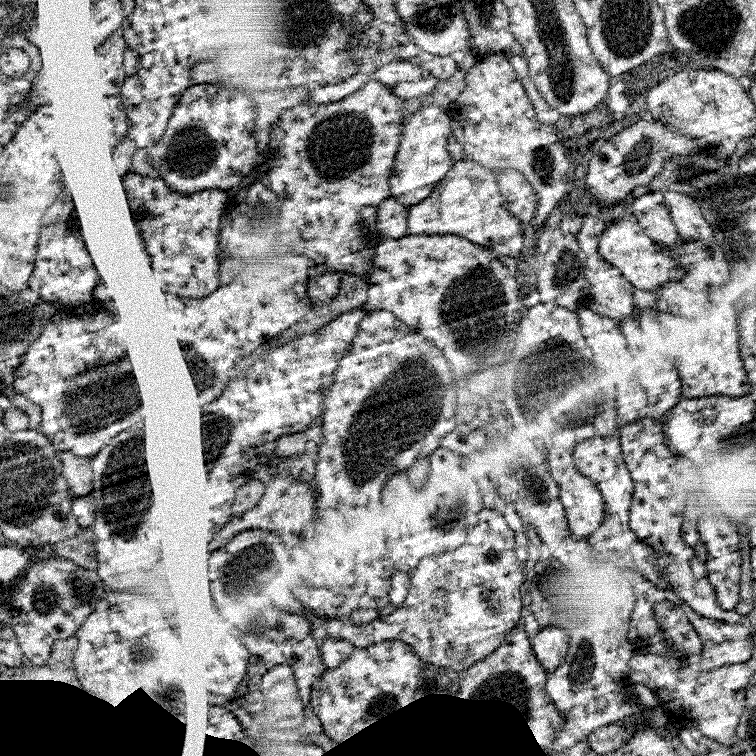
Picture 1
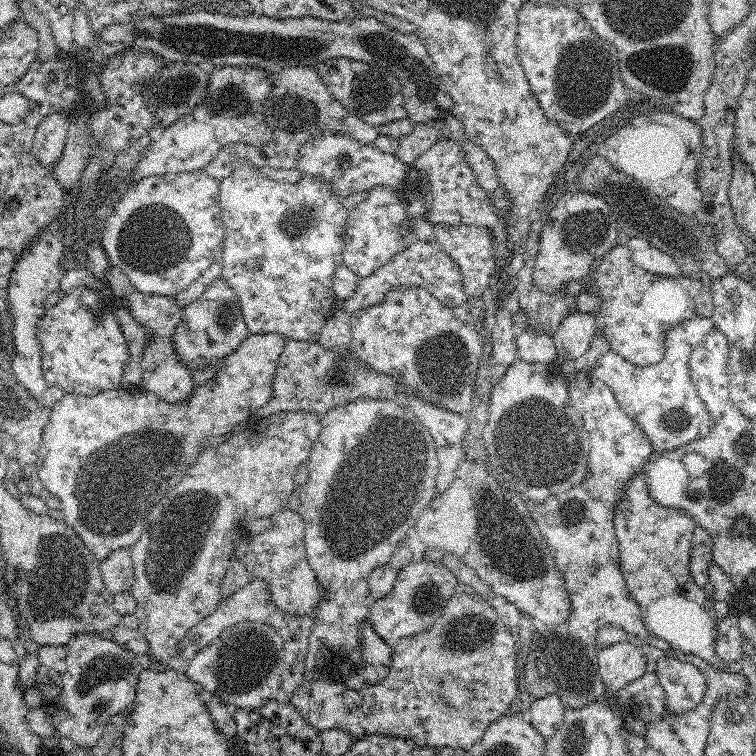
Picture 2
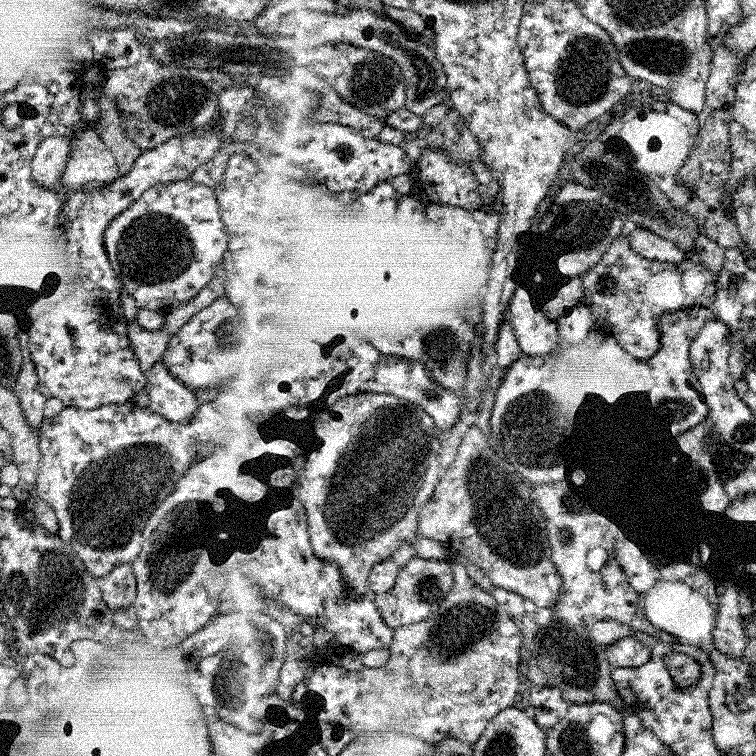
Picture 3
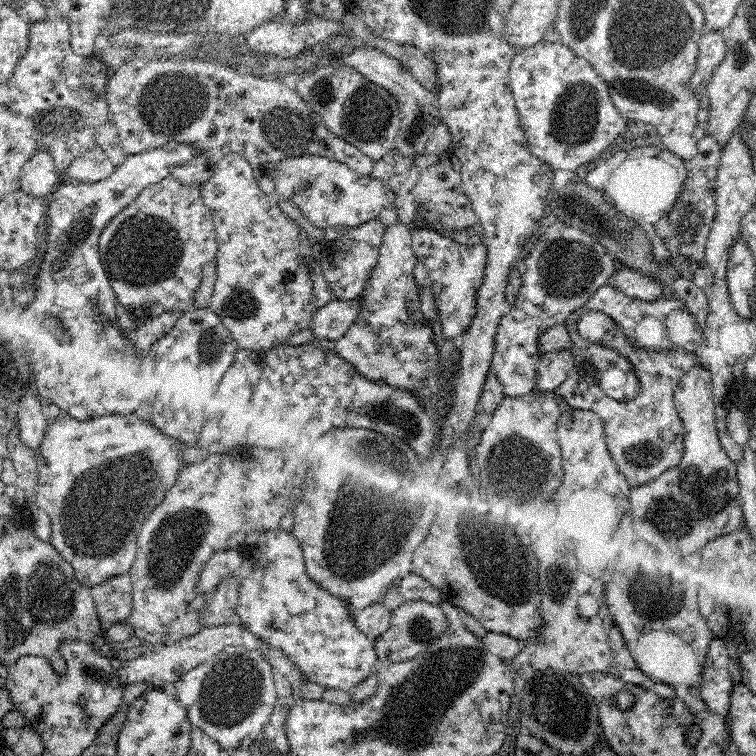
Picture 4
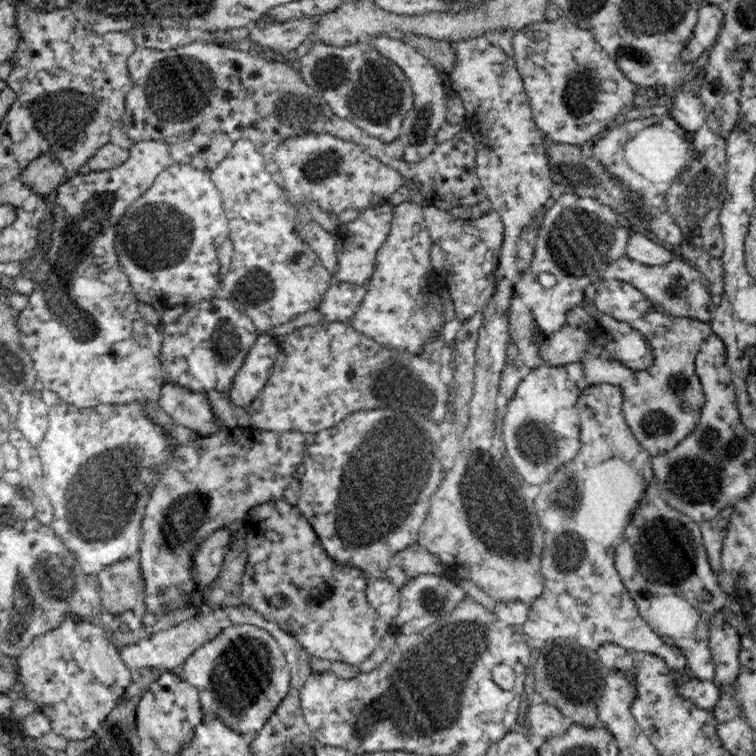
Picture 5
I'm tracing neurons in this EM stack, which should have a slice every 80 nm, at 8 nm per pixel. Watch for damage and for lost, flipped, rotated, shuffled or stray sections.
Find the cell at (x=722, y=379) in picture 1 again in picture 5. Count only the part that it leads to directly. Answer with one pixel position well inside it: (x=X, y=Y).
(x=662, y=405)

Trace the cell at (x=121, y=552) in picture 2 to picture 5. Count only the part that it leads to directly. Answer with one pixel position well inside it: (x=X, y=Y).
(x=120, y=586)

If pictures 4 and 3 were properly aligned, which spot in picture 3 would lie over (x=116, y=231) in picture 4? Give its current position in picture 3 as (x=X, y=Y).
(x=127, y=230)

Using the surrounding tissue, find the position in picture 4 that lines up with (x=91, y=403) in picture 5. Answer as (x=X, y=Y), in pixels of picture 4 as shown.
(x=90, y=420)

